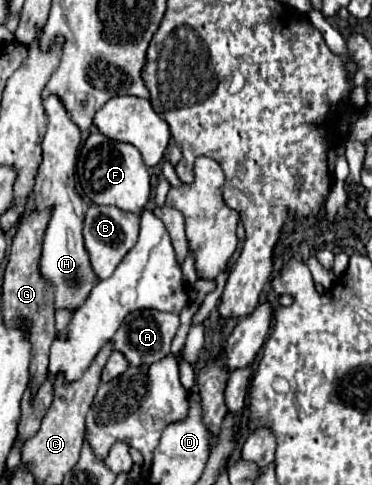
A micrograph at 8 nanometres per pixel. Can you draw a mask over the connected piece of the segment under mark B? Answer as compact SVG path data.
M92 204L86 212L86 218L84 218L82 236L84 236L84 244L86 244L86 250L88 250L94 274L100 280L104 280L114 272L118 262L136 244L136 240L138 240L138 214L124 212L124 210L114 208L114 206L96 206L96 204Z

